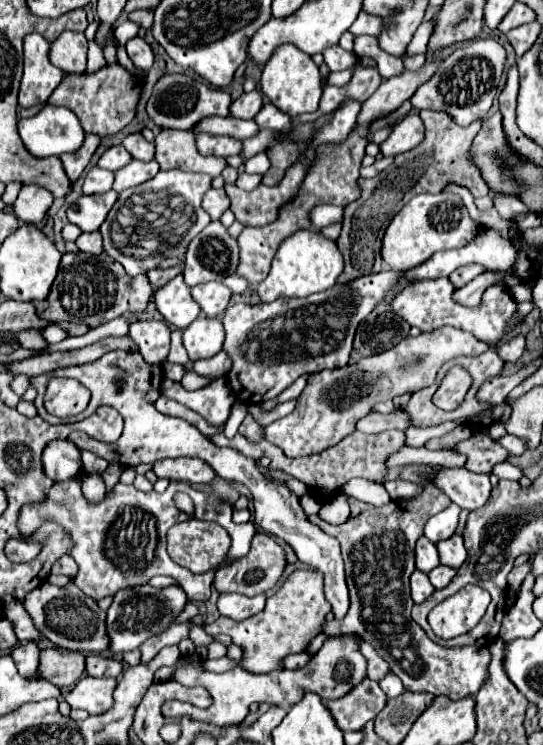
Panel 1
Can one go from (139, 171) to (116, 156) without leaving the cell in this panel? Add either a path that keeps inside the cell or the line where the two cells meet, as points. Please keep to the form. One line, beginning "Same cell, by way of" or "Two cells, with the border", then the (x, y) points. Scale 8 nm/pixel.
Two cells, with the border (115, 173), (118, 172), (118, 170), (121, 170), (126, 164), (129, 164), (133, 159)

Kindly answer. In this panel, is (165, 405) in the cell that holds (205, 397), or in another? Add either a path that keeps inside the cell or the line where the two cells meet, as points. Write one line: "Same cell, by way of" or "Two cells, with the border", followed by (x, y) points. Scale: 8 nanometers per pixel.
Two cells, with the border (161, 395), (171, 398), (187, 406), (190, 410), (197, 412), (212, 426), (217, 427), (219, 431)

